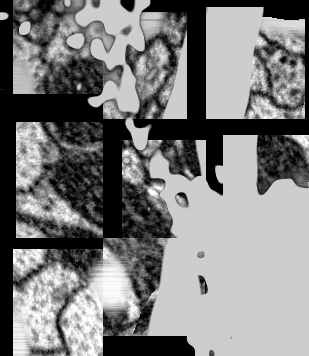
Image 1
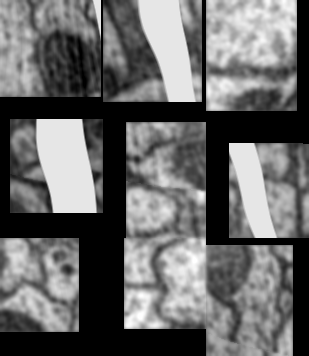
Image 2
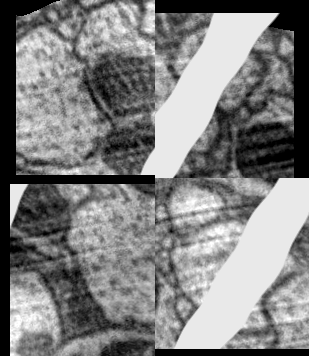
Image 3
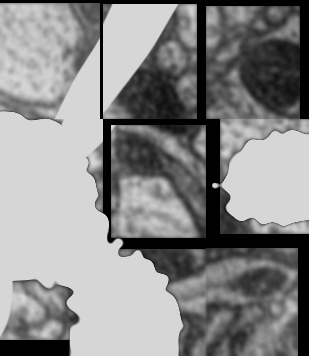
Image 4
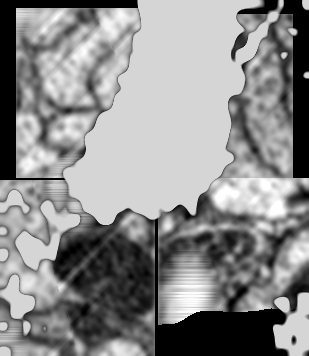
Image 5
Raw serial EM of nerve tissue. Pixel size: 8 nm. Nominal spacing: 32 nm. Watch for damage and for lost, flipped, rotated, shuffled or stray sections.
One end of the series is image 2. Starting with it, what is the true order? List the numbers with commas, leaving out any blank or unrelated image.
2, 4, 3, 1, 5

